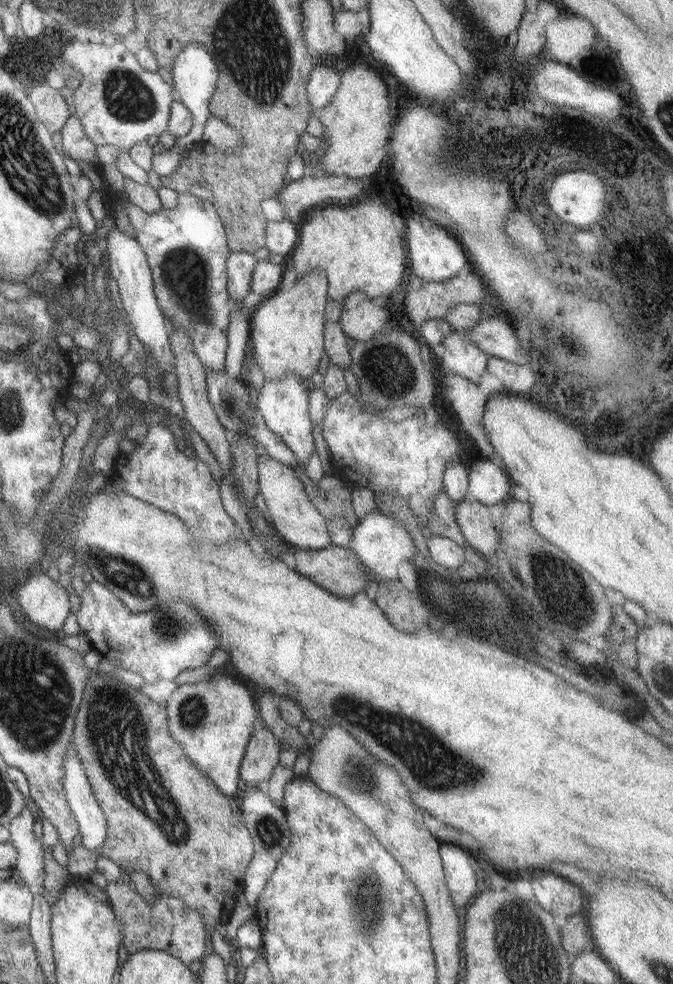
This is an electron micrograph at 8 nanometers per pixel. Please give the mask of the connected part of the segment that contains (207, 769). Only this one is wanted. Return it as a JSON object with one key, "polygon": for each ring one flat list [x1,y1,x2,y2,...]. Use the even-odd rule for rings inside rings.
{"polygon":[[214,675,208,680,196,684,181,684,171,694,166,714,168,714,168,730,172,738,182,746,184,754,190,762,218,787,226,796,234,797,238,790,239,772,246,747,248,746,257,715,254,700,245,686,234,682,232,678,224,675]]}

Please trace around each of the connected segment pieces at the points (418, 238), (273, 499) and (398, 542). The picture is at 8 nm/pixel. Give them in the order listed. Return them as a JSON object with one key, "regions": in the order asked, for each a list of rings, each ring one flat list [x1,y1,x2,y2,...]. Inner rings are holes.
{"regions":[[[408,218,406,220,406,244,407,253,410,256,410,268,414,270,414,274,426,282,442,282,446,279,451,279,462,275,468,269,471,269,472,264,466,256,463,246,451,236,447,230,444,230,442,225,430,222,418,222]],[[260,457,258,474,259,491,266,501,266,508,268,508,266,518,284,542,290,542,298,548,310,550,320,550,332,545,325,516,322,516,308,499,304,493,304,486,293,468,271,460,269,457,267,459]],[[374,510,360,519,358,525,353,528,350,550,357,555,357,560,370,574,370,580,382,583,392,579,398,579,398,567,401,563,411,562,411,558,418,552,416,544,412,540,408,526,393,516,389,517,380,510]]]}

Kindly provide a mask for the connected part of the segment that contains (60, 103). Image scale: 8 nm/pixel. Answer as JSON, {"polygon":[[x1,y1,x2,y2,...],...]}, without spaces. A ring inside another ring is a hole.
{"polygon":[[47,82,31,86,28,91,28,96,37,110,38,120,43,122,51,133,58,132,71,117,64,96]]}

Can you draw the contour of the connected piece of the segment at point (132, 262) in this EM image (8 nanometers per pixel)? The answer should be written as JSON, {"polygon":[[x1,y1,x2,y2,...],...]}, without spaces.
{"polygon":[[117,227,106,234,106,239,106,252,110,260,111,278,116,280,116,284,118,284,118,292,122,299,122,308,124,308,127,320,130,320,130,325,134,328,136,338,150,350,150,354,158,362,158,366,164,372,170,372,170,370,174,370,174,351,172,351,172,345,168,340,170,340,173,326,164,316,158,304,147,256,138,240,126,236]]}

